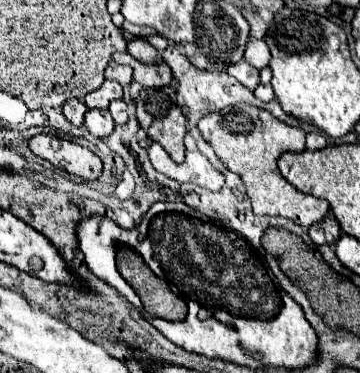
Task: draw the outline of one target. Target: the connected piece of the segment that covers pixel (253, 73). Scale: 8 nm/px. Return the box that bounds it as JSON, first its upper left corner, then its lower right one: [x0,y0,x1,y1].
[226,59,260,91]

